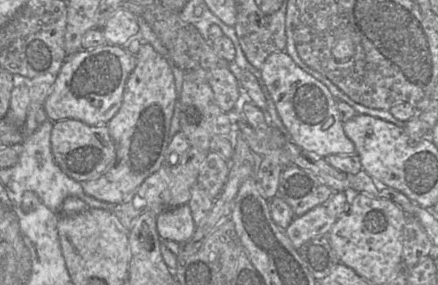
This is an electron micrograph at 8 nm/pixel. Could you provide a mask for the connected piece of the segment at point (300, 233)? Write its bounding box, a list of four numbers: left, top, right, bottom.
[284,205,337,250]

